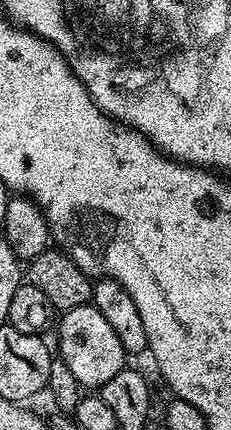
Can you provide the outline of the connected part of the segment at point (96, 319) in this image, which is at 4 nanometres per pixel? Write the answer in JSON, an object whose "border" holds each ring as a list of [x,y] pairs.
{"border":[[[92,303],[62,312],[55,325],[56,333],[57,345],[61,348],[58,349],[59,355],[71,369],[71,375],[75,375],[78,385],[100,386],[107,383],[107,379],[113,378],[119,370],[126,368],[127,354],[123,343],[117,341],[114,328],[108,325],[102,312]]]}

